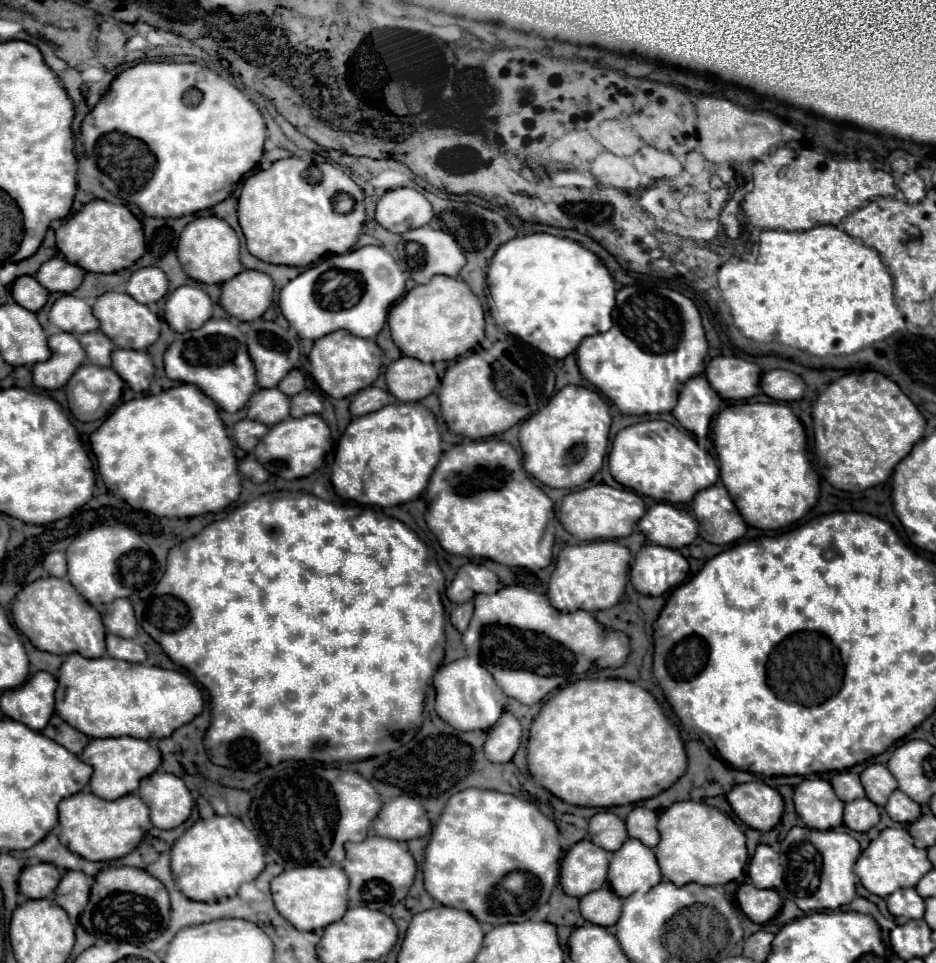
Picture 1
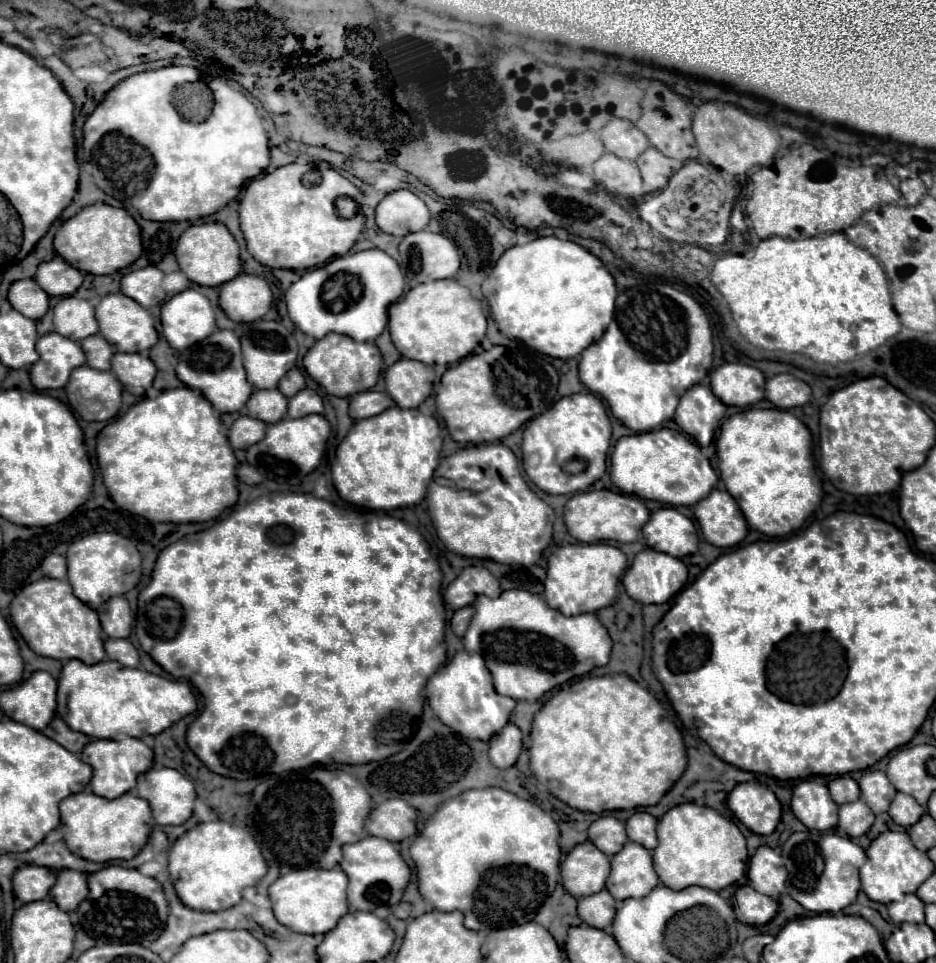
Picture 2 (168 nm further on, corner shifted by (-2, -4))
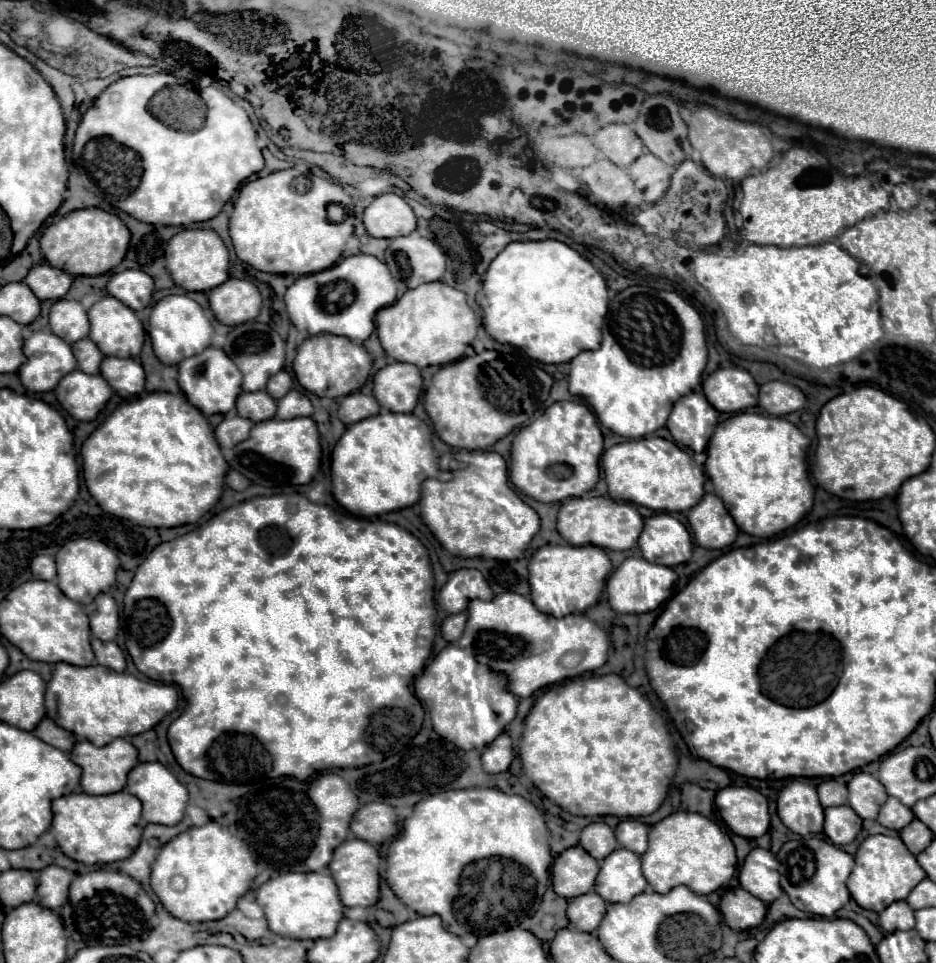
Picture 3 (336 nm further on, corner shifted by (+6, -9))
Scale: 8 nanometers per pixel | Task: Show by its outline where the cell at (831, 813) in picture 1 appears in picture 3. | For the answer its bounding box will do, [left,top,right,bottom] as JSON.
[778,780,824,836]

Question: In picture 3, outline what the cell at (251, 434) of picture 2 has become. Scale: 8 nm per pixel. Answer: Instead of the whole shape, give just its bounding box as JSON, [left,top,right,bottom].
[216,416,254,448]

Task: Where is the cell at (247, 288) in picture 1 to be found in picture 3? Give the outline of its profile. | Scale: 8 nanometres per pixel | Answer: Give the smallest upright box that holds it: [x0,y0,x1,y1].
[208,278,262,326]

